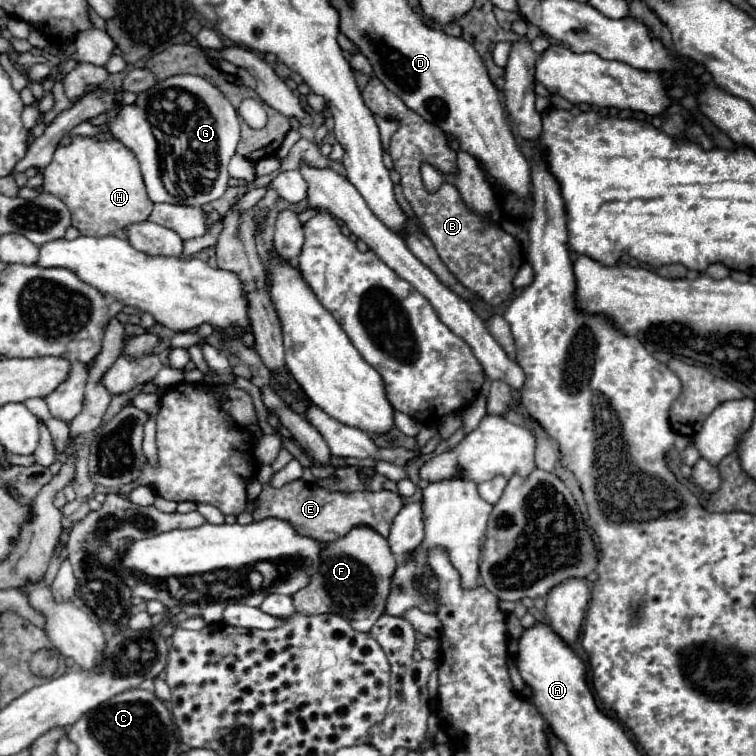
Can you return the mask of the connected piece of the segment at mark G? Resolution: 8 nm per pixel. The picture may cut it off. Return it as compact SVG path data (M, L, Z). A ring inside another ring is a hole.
M190 74L170 76L170 78L166 78L166 80L158 82L158 84L154 84L154 88L150 88L150 90L146 90L146 92L140 92L140 94L136 96L136 102L134 102L134 104L120 106L120 110L118 110L118 114L116 114L116 118L114 118L112 122L102 124L102 126L96 126L96 124L80 124L80 126L76 126L76 130L72 130L72 134L68 134L68 138L64 138L64 142L60 142L60 144L68 144L70 138L76 136L76 134L94 136L96 132L110 132L114 138L118 138L120 142L124 142L124 144L136 154L136 158L138 158L138 162L140 162L140 168L142 168L144 184L146 184L146 188L148 188L148 196L150 196L152 202L184 204L184 206L196 206L196 208L218 200L218 198L226 192L226 188L228 188L228 178L230 178L230 176L228 176L228 160L232 158L232 154L236 152L236 144L240 142L240 122L238 122L238 114L236 114L234 106L232 106L232 104L224 98L224 94L222 94L216 86L212 86L208 80L204 80L204 78L200 78L200 76L190 76Z

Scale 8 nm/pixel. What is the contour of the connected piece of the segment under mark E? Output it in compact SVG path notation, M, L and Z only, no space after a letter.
M262 466L258 472L258 482L262 484L262 492L258 496L258 508L252 512L254 520L278 518L296 528L298 534L314 538L318 542L332 542L332 538L342 538L352 526L366 524L372 526L382 536L388 536L392 518L402 508L402 498L394 492L380 490L380 492L332 492L320 488L318 484L306 484L304 480L294 480L284 484L282 488L274 488L270 478L274 476L272 466Z

